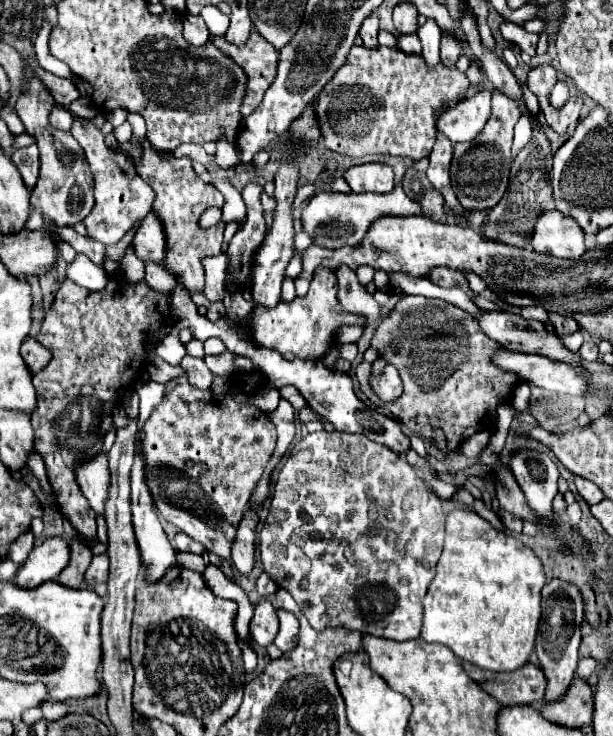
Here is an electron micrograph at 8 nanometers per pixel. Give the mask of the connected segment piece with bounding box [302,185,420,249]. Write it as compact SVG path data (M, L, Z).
M396 185L390 193L384 195L318 191L302 211L302 231L306 231L314 239L314 245L338 249L344 245L356 245L380 215L420 215L420 207L416 207L416 203L408 199L402 185Z

